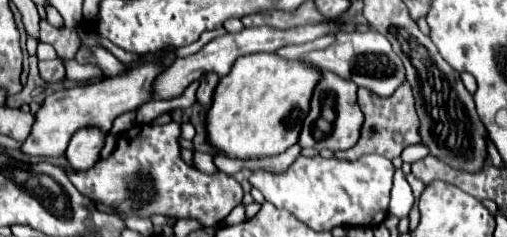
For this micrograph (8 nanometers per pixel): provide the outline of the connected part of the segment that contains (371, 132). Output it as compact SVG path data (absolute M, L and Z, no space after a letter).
M404 81L392 97L384 99L380 95L372 95L368 89L360 87L358 89L358 103L360 103L360 109L364 113L364 129L362 129L362 135L358 139L358 143L348 149L348 151L338 151L334 153L336 159L358 159L362 155L368 155L368 153L378 153L378 155L384 155L386 159L394 159L402 153L402 149L410 143L416 143L420 141L420 131L418 131L418 115L416 115L416 107L414 107L414 95L412 95L412 87L408 81Z

